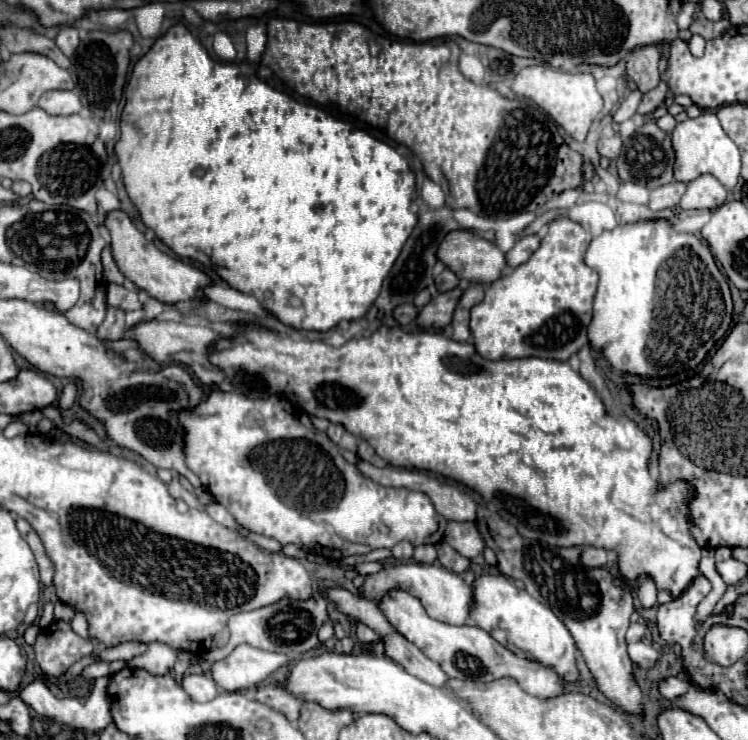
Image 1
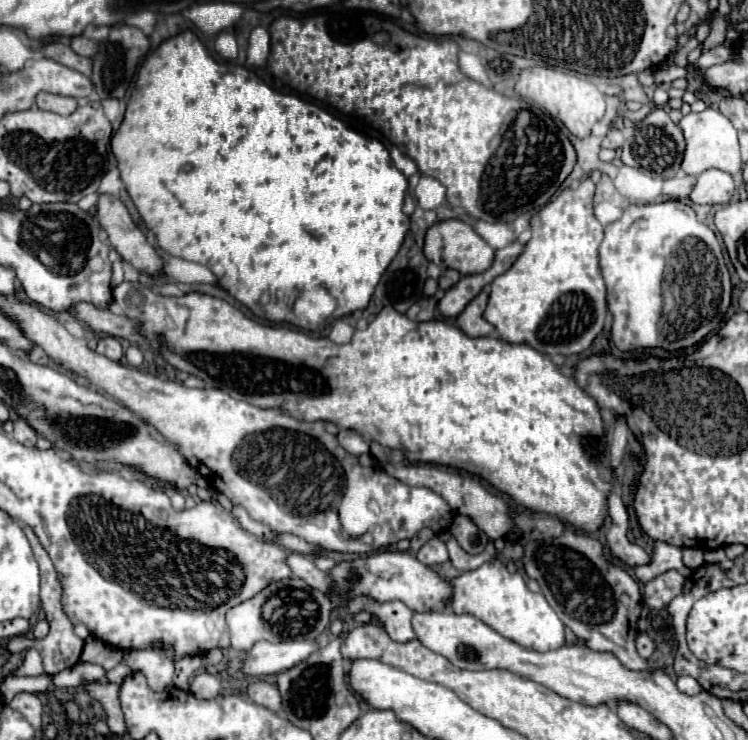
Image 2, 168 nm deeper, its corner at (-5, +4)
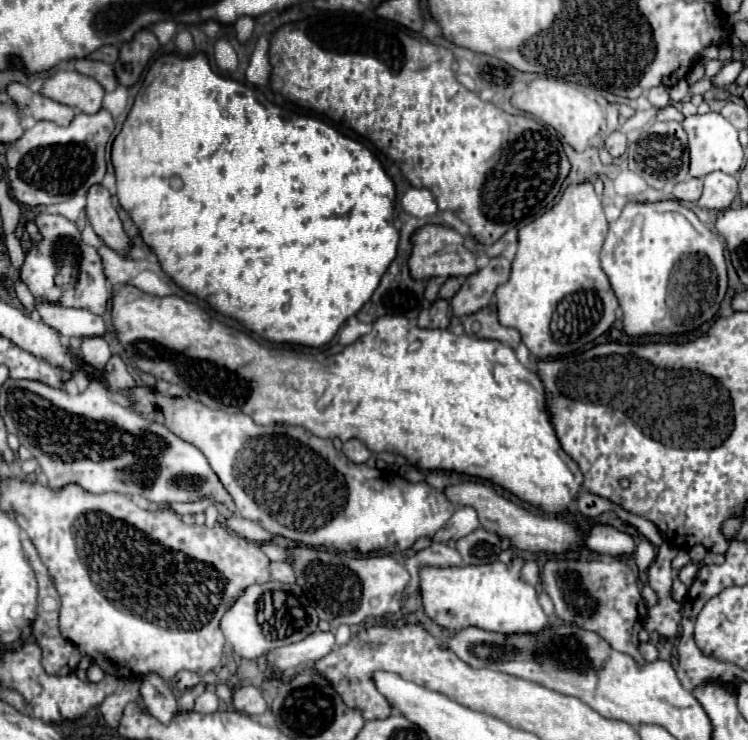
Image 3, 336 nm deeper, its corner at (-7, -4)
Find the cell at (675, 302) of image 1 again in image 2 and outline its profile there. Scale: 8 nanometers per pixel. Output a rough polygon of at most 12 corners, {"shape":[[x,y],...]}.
{"shape":[[630,204],[598,256],[620,350],[682,350],[724,320],[716,234]]}

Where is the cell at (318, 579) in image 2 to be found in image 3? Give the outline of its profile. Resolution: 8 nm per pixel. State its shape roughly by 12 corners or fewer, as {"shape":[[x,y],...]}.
{"shape":[[272,562],[270,574],[278,582],[296,582],[292,564]]}

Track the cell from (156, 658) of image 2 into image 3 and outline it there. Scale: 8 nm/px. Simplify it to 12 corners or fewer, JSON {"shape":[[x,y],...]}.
{"shape":[[140,676],[146,710],[166,724],[178,712],[170,682]]}

